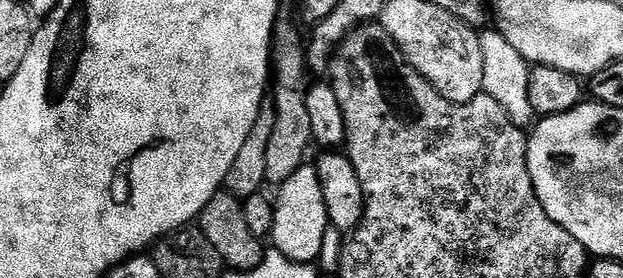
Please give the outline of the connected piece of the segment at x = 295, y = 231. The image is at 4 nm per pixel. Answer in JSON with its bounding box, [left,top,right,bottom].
[273,163,331,262]

